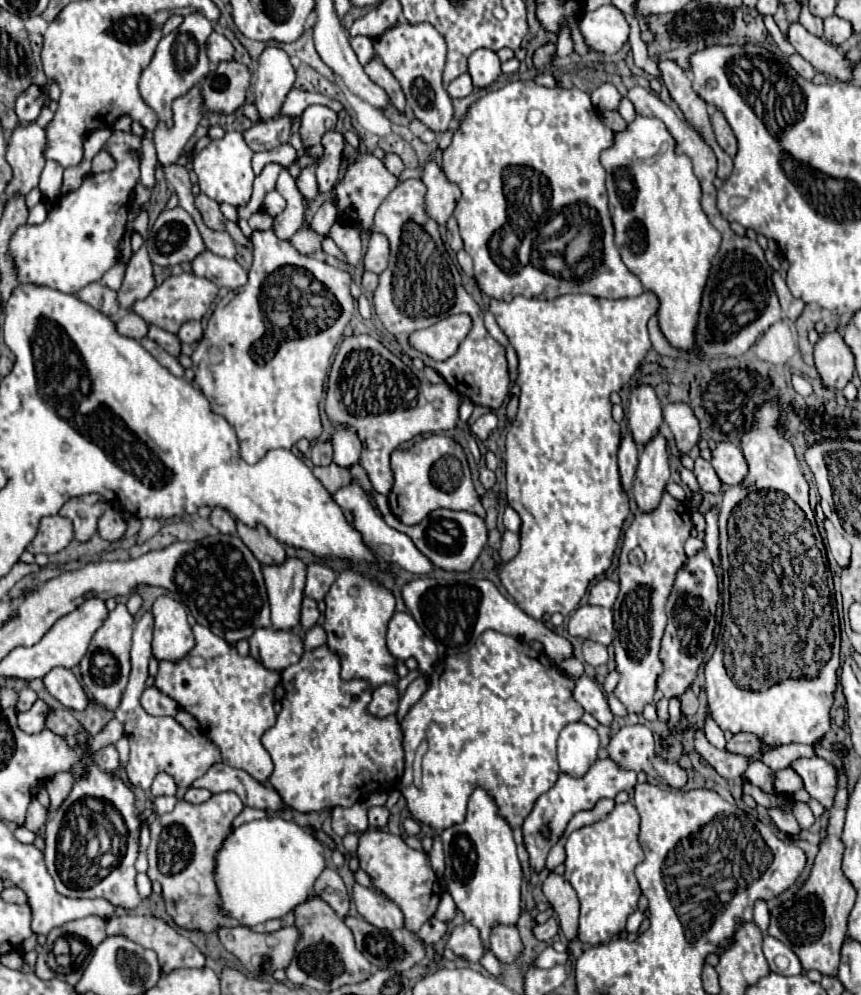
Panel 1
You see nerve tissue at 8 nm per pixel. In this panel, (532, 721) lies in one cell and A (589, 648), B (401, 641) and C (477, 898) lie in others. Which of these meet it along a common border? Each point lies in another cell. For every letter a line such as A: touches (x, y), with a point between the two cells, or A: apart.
A: apart
B: touches (434, 667)
C: touches (467, 806)

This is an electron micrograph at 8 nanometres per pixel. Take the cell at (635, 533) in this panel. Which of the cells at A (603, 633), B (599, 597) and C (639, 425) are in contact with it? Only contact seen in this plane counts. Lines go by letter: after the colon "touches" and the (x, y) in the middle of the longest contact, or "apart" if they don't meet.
A: touches (613, 627)
B: touches (617, 594)
C: apart

